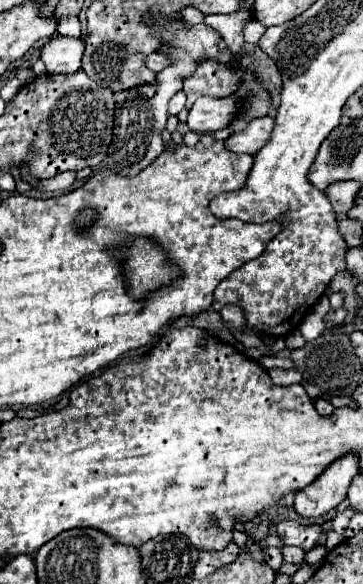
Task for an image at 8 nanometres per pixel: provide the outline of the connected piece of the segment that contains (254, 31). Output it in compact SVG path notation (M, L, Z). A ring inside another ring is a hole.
M256 19L248 21L246 27L244 27L244 39L246 39L246 43L256 45L258 39L264 35L264 31L266 31L266 27L260 21L256 21Z

